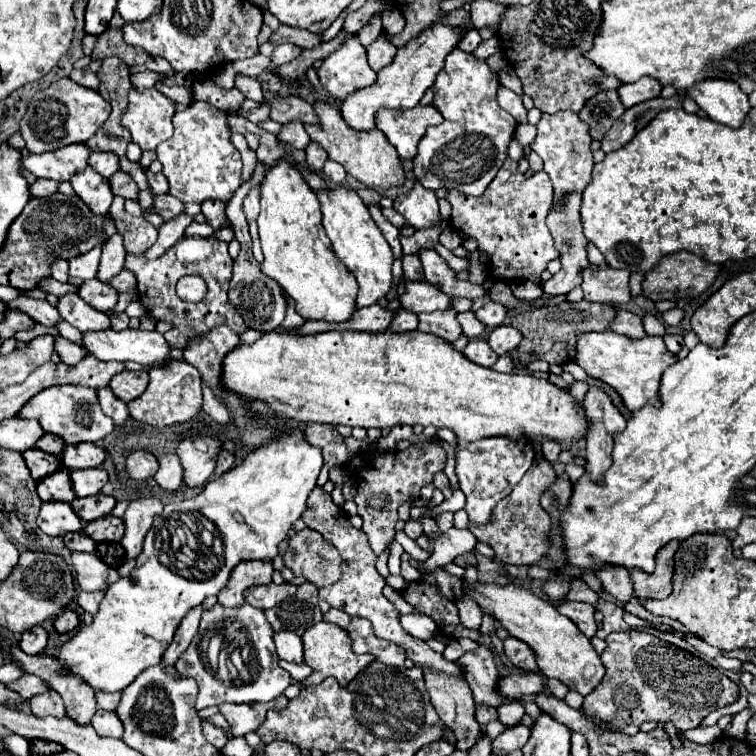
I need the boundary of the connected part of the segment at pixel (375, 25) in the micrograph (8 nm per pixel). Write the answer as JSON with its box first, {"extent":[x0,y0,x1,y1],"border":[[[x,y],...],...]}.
{"extent":[356,15,382,47],"border":[[[374,15],[372,25],[364,27],[362,31],[358,31],[356,37],[360,39],[360,43],[362,43],[364,47],[368,47],[368,43],[372,43],[380,33],[382,33],[382,19],[380,19],[380,15]]]}

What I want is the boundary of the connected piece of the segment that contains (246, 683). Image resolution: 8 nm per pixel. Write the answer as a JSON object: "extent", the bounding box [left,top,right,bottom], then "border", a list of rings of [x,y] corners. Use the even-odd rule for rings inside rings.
{"extent":[176,603,292,709],"border":[[[216,603],[212,609],[206,609],[200,619],[198,635],[192,639],[190,647],[176,661],[176,669],[184,677],[192,677],[198,683],[200,691],[196,697],[196,709],[204,709],[208,705],[222,705],[222,703],[266,703],[280,697],[284,689],[292,683],[292,677],[278,665],[278,655],[274,649],[272,635],[274,631],[266,621],[264,613],[248,603],[238,607],[222,607],[220,603]],[[210,629],[220,631],[224,637],[224,645],[220,651],[222,661],[216,669],[208,665],[204,651],[200,649],[200,641],[208,635]],[[244,643],[246,643],[246,649],[244,649]]]}

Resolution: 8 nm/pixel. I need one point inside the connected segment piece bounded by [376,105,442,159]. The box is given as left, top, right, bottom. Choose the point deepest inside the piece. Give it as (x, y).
(403, 129)

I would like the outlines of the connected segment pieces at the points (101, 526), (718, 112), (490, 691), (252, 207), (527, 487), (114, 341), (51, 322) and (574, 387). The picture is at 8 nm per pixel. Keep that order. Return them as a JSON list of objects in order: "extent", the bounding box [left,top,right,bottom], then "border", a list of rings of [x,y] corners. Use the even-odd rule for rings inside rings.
[{"extent":[82,515,124,543],"border":[[[106,515],[106,517],[94,519],[90,523],[84,523],[82,533],[92,537],[96,543],[120,541],[122,535],[124,535],[124,521],[114,517],[114,515]]]},{"extent":[686,79,752,129],"border":[[[706,79],[704,83],[696,83],[696,87],[686,93],[708,113],[710,119],[732,129],[738,129],[752,109],[748,95],[742,93],[736,83],[724,79]]]},{"extent":[458,645,512,707],"border":[[[478,645],[476,651],[464,653],[458,659],[460,667],[464,667],[464,679],[468,681],[476,705],[490,705],[500,707],[504,703],[510,703],[512,699],[502,699],[496,693],[498,687],[498,669],[492,659],[492,651],[486,645]]]},{"extent":[244,185,260,219],"border":[[[254,185],[244,199],[244,215],[246,219],[256,219],[258,213],[260,213],[260,185]]]},{"extent":[468,457,554,565],"border":[[[540,457],[520,479],[520,483],[512,489],[508,497],[504,497],[500,503],[496,503],[492,511],[492,519],[486,525],[474,525],[468,523],[468,529],[474,533],[474,537],[482,543],[488,543],[494,553],[496,561],[510,563],[510,565],[532,565],[544,557],[544,553],[550,547],[548,531],[550,531],[550,517],[540,507],[540,495],[554,483],[554,469],[552,465]]]},{"extent":[82,331,170,367],"border":[[[88,331],[82,333],[82,347],[98,361],[138,361],[150,367],[170,361],[170,345],[158,331]]]},{"extent":[4,295,60,327],"border":[[[20,295],[18,299],[14,301],[8,301],[4,303],[6,305],[6,311],[22,311],[26,313],[32,321],[36,323],[42,323],[42,325],[48,325],[48,327],[54,327],[60,319],[60,313],[56,311],[54,305],[50,305],[48,301],[36,301],[32,297],[24,297]]]},{"extent":[569,381,588,404],"border":[[[575,381],[569,388],[570,394],[574,397],[575,403],[579,404],[584,401],[584,397],[588,391],[587,383],[583,381]]]}]

